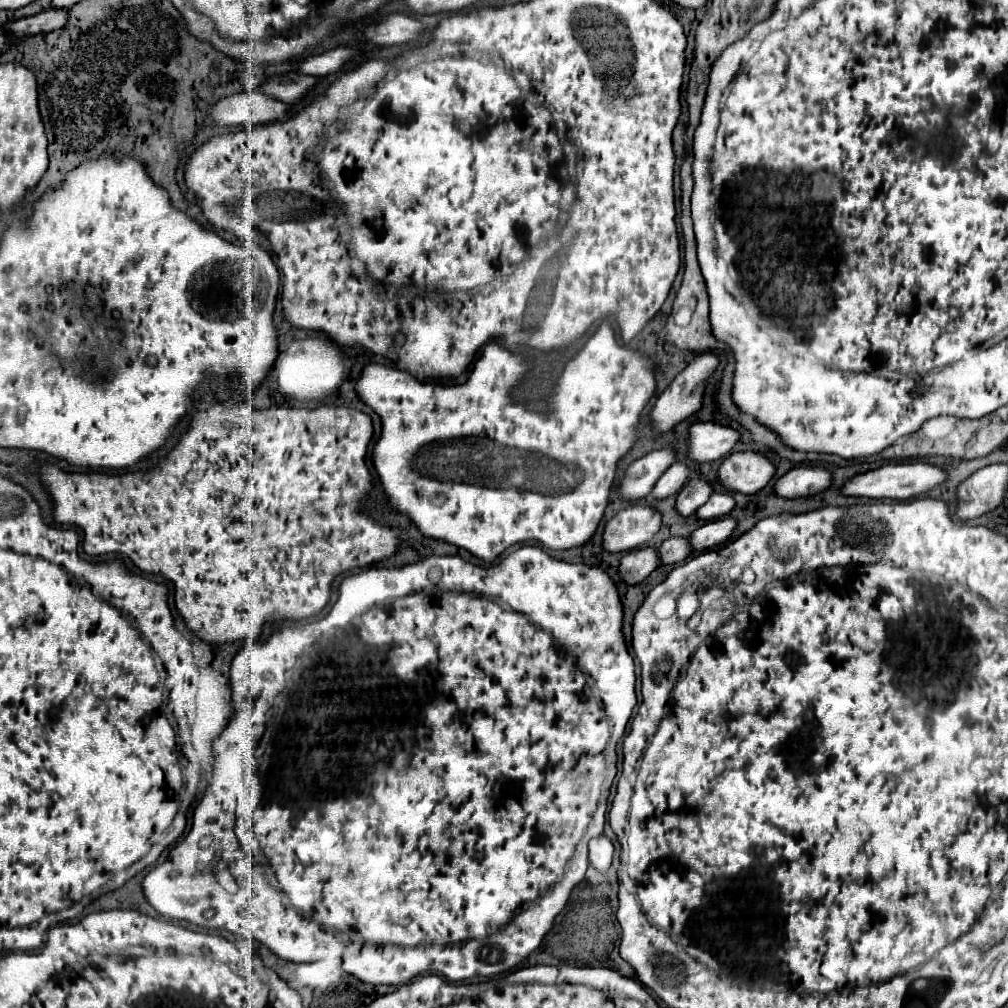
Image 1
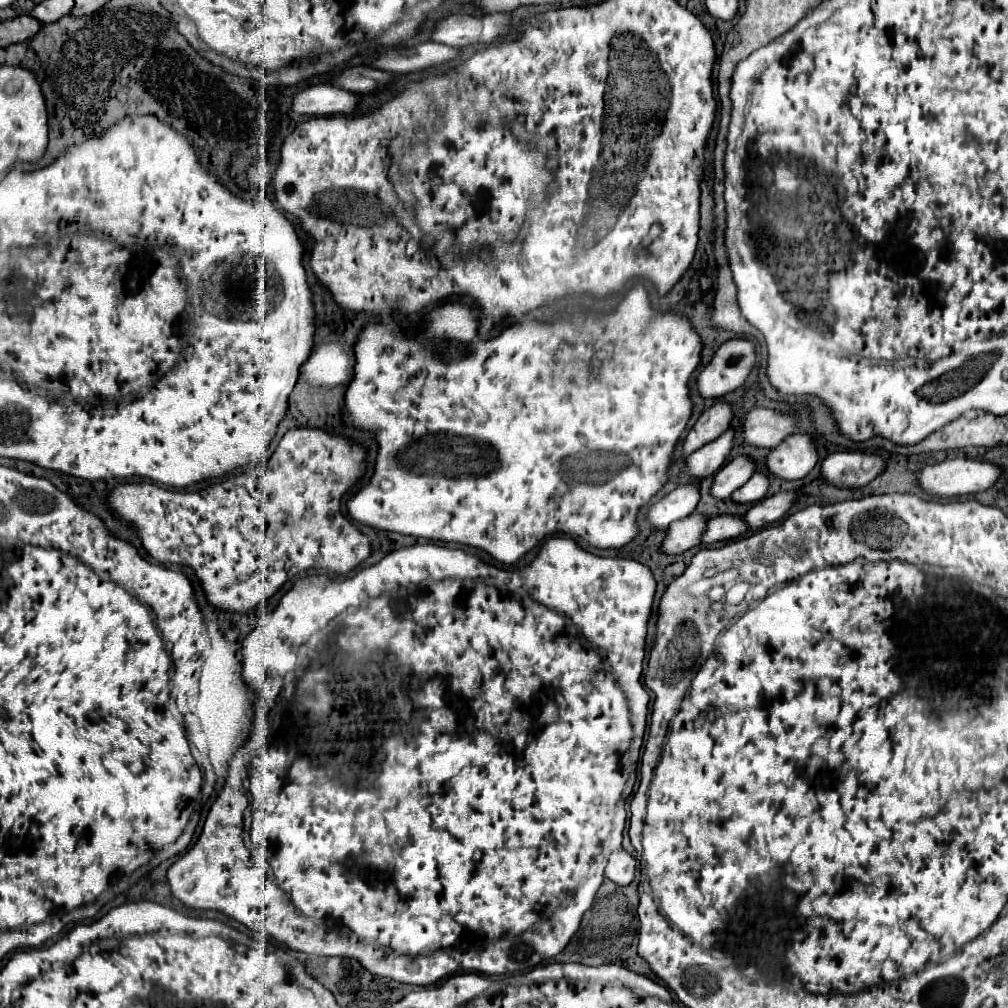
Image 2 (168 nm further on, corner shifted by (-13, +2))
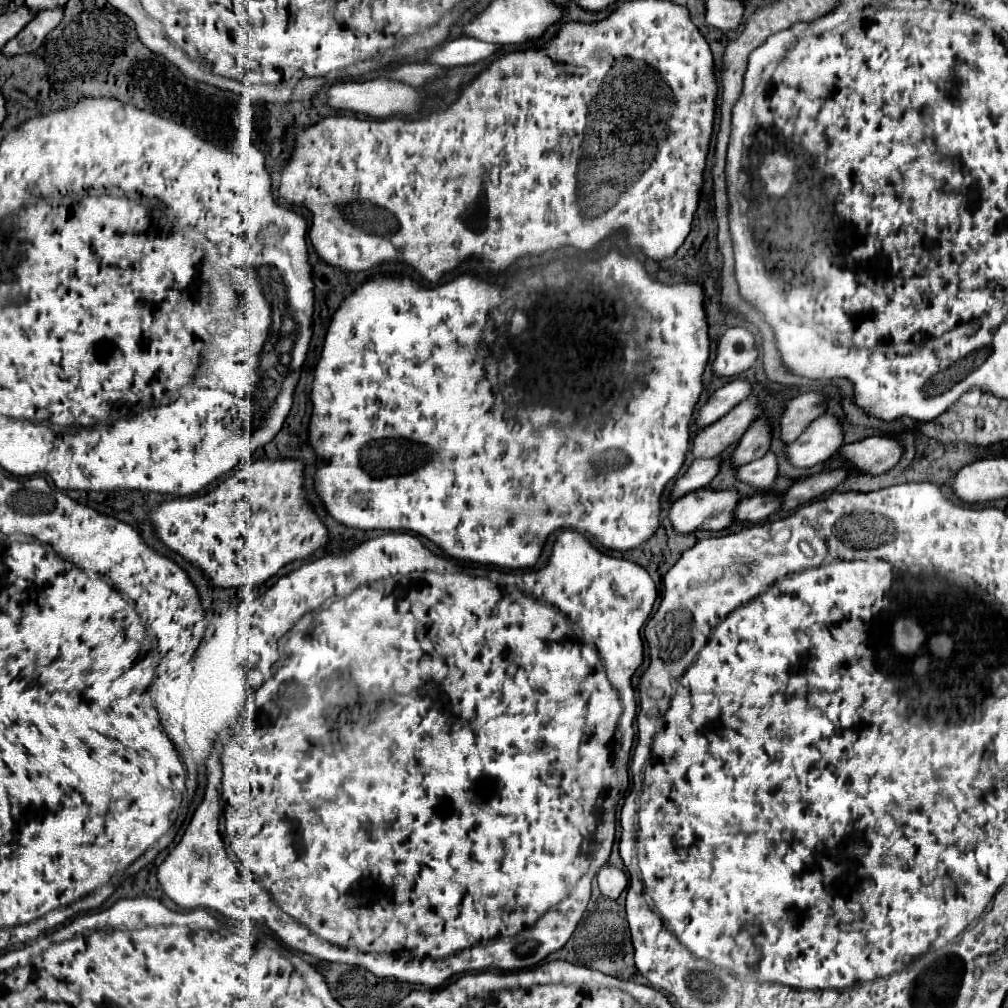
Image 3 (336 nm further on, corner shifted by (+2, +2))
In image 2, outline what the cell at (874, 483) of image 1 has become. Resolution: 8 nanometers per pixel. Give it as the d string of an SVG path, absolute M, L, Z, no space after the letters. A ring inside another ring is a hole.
M954 458L944 460L940 464L926 464L918 474L918 486L942 498L952 496L968 496L990 488L1000 476L1000 468L986 462Z

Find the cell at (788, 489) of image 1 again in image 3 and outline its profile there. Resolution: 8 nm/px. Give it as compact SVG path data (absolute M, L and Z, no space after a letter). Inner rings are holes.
M871 436L855 444L845 444L839 450L847 464L857 466L859 472L865 474L883 474L891 470L903 452L903 444L891 436Z

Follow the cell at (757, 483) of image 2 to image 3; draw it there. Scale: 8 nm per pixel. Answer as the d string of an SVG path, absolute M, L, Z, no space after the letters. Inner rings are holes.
M767 452L763 458L741 466L737 478L755 488L771 488L777 478L777 456L773 452Z

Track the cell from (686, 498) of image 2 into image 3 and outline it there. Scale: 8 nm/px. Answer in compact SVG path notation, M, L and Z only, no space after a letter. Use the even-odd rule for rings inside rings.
M715 456L715 458L699 458L691 464L691 468L685 472L685 476L681 476L677 482L675 482L675 488L673 488L673 498L681 498L683 494L687 492L693 492L697 488L703 488L707 486L719 472L721 468L721 456Z

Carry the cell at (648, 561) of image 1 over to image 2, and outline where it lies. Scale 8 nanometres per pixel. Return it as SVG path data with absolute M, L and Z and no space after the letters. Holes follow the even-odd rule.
M694 512L686 518L674 522L666 532L666 538L660 546L660 552L670 556L670 554L684 554L686 550L694 548L700 542L700 534L704 532L706 520L708 520L706 516Z

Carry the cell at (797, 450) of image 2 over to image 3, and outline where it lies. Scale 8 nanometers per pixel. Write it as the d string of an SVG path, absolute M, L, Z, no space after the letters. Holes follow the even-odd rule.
M833 414L817 418L793 444L785 448L791 464L797 468L811 468L827 462L845 444L845 432Z

